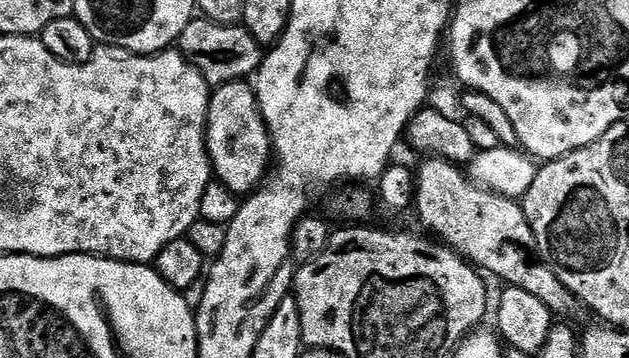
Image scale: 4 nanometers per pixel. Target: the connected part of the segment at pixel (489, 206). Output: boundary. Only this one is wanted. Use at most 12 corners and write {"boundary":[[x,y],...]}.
{"boundary":[[426,158],[413,207],[445,247],[563,321],[584,315],[519,201]]}

